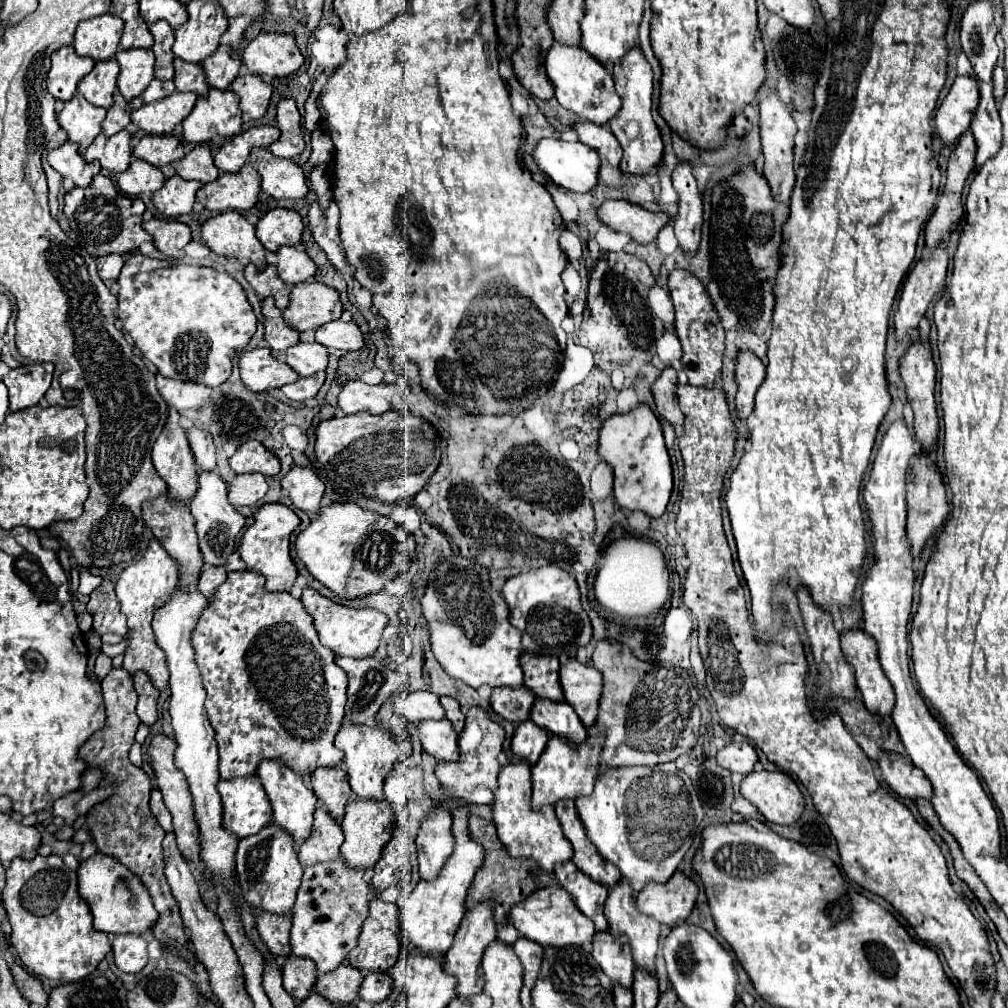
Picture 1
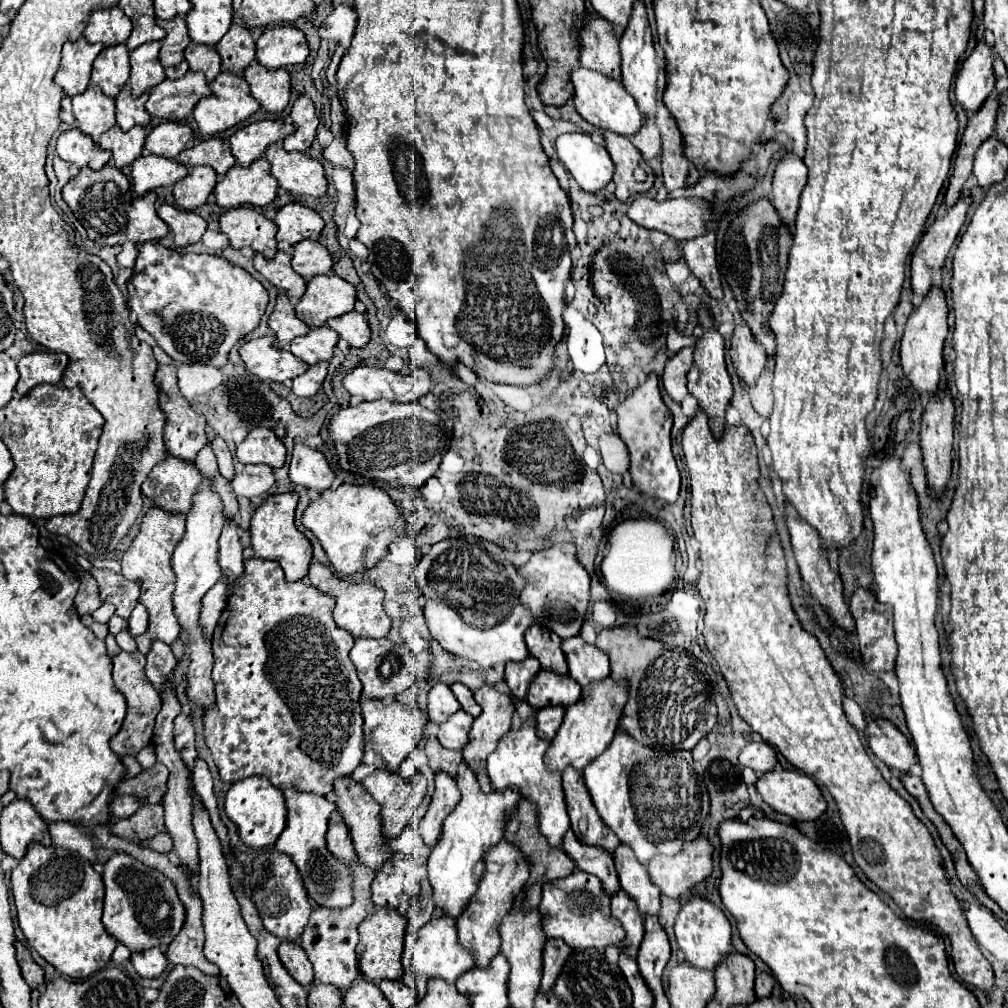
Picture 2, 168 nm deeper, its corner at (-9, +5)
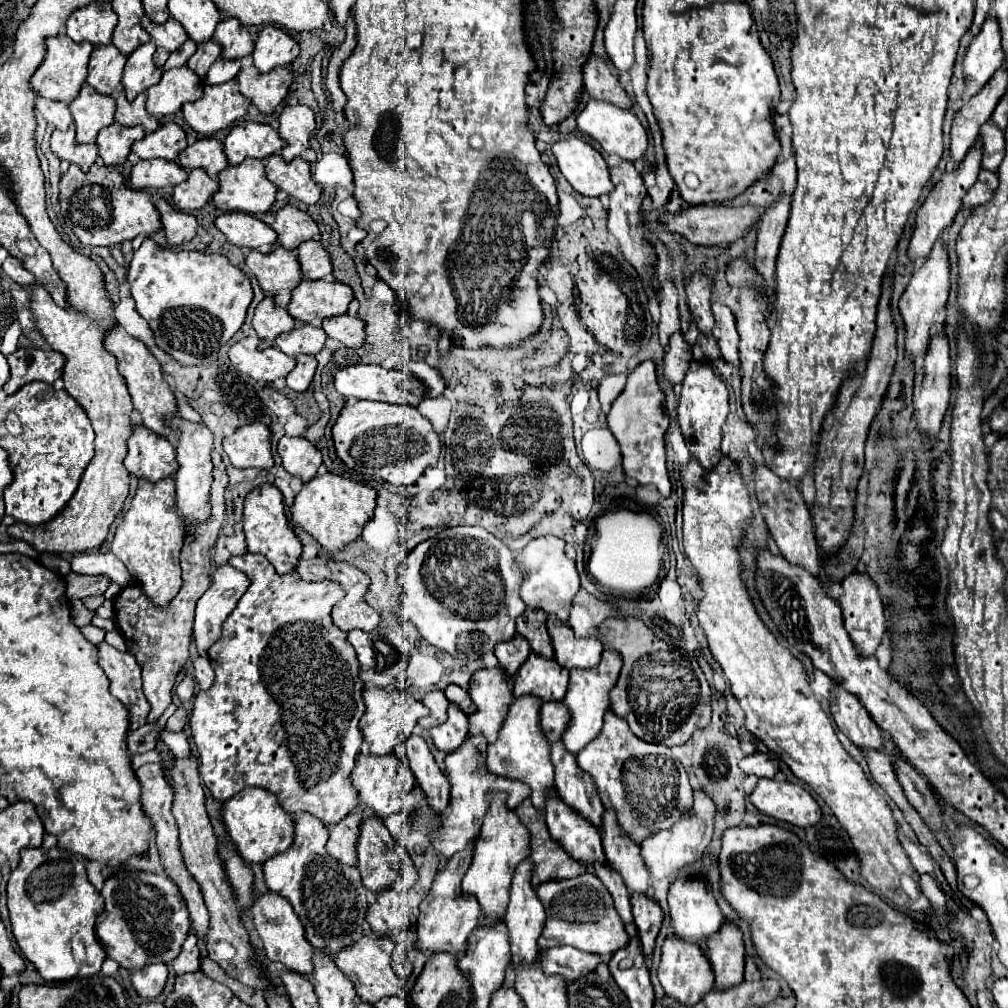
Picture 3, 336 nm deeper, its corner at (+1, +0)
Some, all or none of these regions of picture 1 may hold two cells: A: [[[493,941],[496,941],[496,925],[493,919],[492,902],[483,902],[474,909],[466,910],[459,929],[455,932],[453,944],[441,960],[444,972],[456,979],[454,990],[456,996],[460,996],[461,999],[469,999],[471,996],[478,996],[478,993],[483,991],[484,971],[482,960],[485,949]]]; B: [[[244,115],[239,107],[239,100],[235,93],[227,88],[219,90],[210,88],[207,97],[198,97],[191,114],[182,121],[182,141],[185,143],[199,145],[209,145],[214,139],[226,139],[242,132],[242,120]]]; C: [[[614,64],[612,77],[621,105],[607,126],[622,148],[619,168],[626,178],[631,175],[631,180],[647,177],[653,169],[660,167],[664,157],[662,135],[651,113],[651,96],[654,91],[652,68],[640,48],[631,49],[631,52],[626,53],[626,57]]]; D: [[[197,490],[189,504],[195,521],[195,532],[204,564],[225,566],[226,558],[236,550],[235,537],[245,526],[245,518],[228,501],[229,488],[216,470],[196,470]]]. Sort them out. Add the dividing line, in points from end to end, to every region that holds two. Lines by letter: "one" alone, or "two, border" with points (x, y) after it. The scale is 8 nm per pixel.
A: one
B: one
C: one
D: one

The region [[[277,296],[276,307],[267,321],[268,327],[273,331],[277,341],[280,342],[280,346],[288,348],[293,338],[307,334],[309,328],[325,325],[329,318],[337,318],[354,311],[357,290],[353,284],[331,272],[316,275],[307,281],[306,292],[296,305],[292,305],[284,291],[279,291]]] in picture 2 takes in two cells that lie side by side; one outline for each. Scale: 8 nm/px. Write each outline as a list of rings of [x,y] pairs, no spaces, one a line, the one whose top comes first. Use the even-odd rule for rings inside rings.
[[[333,272],[319,274],[307,281],[306,292],[295,305],[295,313],[309,328],[315,328],[325,325],[329,318],[354,311],[356,300],[353,284]]]
[[[279,291],[273,312],[268,318],[268,327],[280,346],[288,348],[293,338],[307,334],[308,325],[296,317],[295,305],[288,299],[284,291]]]

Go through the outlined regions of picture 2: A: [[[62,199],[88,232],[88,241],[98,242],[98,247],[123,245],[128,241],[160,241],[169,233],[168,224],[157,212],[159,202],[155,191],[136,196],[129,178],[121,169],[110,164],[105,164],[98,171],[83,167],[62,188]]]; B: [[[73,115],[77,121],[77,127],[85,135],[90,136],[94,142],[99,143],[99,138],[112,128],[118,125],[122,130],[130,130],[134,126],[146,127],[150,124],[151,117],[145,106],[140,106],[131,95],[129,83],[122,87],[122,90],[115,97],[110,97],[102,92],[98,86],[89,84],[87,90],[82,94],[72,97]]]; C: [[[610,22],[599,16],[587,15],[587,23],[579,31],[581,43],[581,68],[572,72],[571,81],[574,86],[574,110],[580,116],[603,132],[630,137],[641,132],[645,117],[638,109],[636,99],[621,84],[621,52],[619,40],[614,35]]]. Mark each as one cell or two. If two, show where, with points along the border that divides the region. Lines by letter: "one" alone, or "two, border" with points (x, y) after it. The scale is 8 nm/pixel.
A: one
B: two, border (115, 97), (114, 118), (117, 124)
C: two, border (581, 67), (603, 73), (620, 81)

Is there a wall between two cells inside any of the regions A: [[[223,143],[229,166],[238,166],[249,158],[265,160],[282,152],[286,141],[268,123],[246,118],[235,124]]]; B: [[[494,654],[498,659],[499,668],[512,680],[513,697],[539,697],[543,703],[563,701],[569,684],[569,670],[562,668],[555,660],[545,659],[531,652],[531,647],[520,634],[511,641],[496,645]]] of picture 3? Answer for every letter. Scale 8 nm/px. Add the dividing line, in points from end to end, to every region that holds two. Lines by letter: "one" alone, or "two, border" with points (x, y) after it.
A: one
B: two, border (531, 652), (520, 666), (511, 679)

